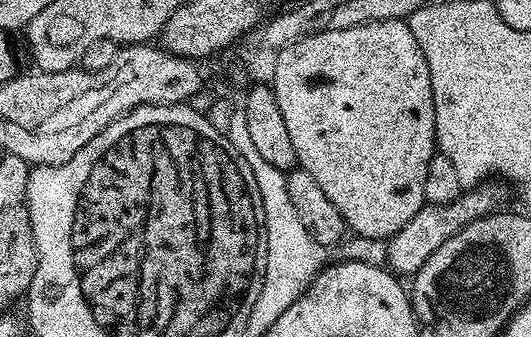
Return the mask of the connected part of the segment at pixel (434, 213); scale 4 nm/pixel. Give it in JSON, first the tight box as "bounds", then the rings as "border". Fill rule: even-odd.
{"bounds":[387,184,501,276],"border":[[[482,184],[466,189],[461,197],[456,198],[451,204],[439,204],[438,206],[424,205],[403,228],[387,242],[387,266],[394,275],[412,276],[416,274],[423,264],[427,264],[427,256],[439,248],[439,244],[447,244],[447,240],[459,232],[467,224],[479,220],[483,216],[494,213],[501,202],[501,190],[493,184]]]}

